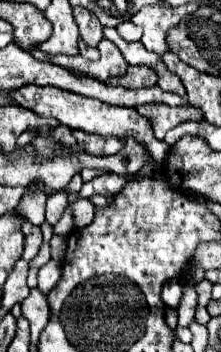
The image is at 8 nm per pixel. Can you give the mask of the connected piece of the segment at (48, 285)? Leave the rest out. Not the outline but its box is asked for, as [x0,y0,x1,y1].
[37,259,62,294]

